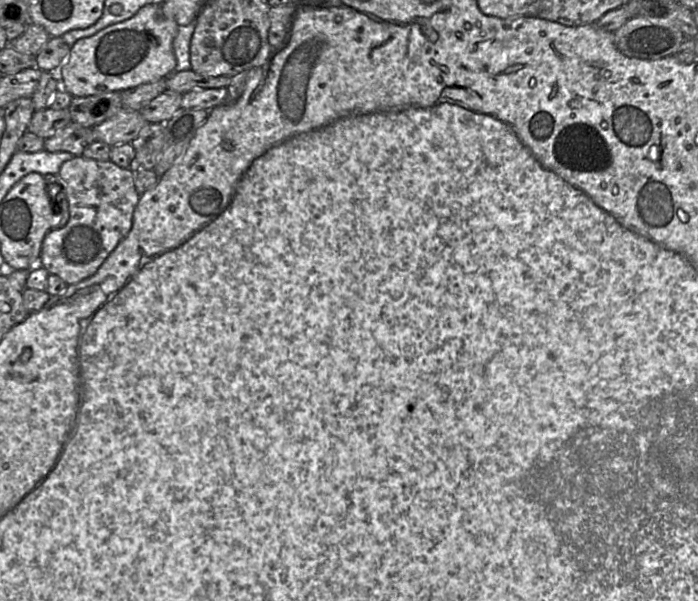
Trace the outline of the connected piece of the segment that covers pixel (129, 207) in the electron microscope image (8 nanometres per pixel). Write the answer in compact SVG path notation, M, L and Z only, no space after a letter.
M82 155L73 156L61 165L58 177L64 187L70 216L64 226L52 229L46 234L39 262L50 274L59 276L69 285L92 276L129 233L140 194L135 187L134 172L129 167L122 168L109 159L101 161Z

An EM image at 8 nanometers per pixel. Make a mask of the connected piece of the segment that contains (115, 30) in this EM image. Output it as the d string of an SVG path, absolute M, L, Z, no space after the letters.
M160 4L142 6L131 18L77 40L57 71L60 86L73 97L83 97L166 79L176 71L173 40L179 26L164 16Z

